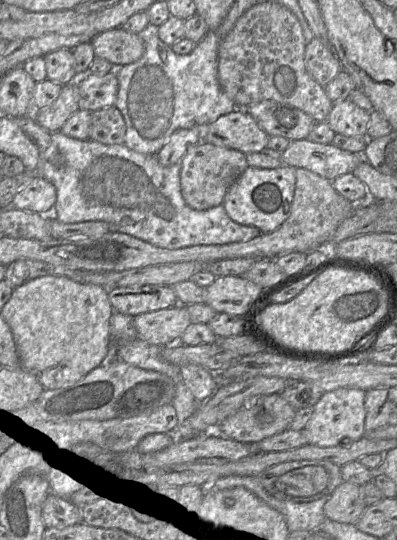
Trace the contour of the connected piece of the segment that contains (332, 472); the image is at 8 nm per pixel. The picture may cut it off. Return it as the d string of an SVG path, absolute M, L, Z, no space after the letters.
M326 460L290 461L267 468L257 475L264 489L279 500L311 502L324 496L331 496L343 483L341 467Z

